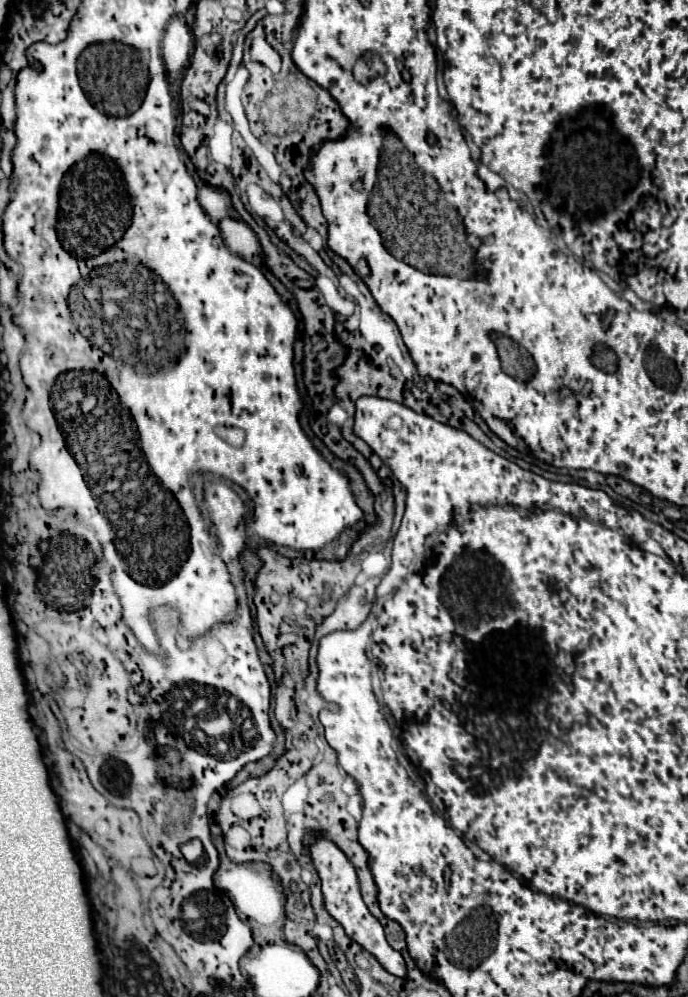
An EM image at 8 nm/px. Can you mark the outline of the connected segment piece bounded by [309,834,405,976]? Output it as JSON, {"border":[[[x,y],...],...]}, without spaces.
{"border":[[[317,834],[317,842],[313,842],[309,850],[311,850],[313,864],[315,864],[317,872],[319,872],[321,884],[323,884],[325,908],[329,910],[329,914],[345,928],[347,936],[351,940],[355,940],[359,946],[363,946],[367,952],[371,952],[385,966],[385,970],[389,970],[395,976],[405,976],[405,960],[397,950],[393,950],[387,944],[381,922],[367,910],[367,906],[365,906],[365,902],[361,898],[361,892],[359,892],[359,880],[357,880],[355,868],[347,860],[347,856],[341,850],[337,850],[337,846],[333,846],[333,842],[321,838],[319,834]]]}

